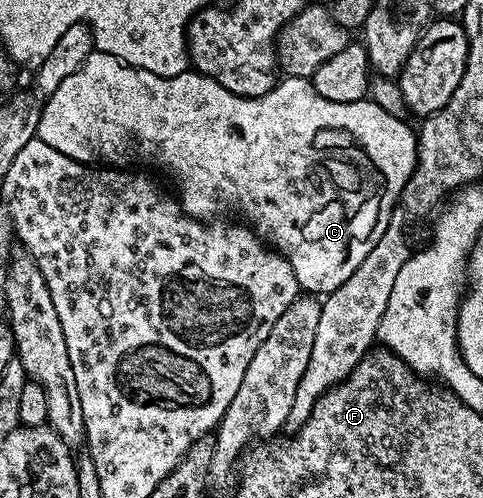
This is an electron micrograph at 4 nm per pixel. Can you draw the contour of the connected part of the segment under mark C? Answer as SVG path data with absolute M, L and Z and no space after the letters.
M96 51L43 102L36 134L42 141L46 141L46 145L50 145L50 149L58 149L58 153L89 165L99 164L100 155L124 155L127 151L132 155L164 155L166 162L162 167L176 178L176 187L180 190L178 202L184 208L185 215L197 221L215 220L219 216L216 214L220 211L220 203L228 211L237 211L244 218L241 220L246 221L257 237L279 251L286 261L290 261L301 292L312 297L327 297L334 289L338 289L338 285L348 280L350 273L354 273L354 269L358 269L362 261L366 261L370 249L374 249L374 245L378 245L379 239L382 238L382 233L386 233L386 225L390 225L392 220L392 210L395 209L402 189L408 184L416 168L418 135L413 128L411 131L407 127L409 124L405 120L390 117L386 109L382 109L367 97L349 103L326 101L326 97L319 95L311 81L306 79L281 78L276 86L262 97L247 99L230 93L230 89L218 85L218 81L192 69L167 79L155 71L130 67L112 55Z

